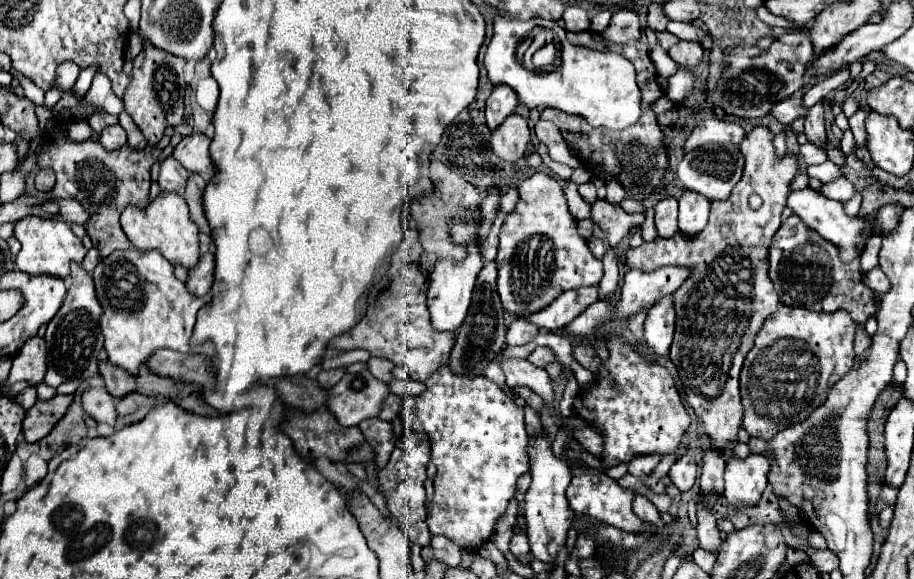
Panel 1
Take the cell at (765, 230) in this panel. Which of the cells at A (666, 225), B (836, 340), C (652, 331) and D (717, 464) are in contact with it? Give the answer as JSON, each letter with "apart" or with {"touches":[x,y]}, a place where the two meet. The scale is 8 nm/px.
{"A":{"touches":[667,237]},"B":{"touches":[743,362]},"C":{"touches":[674,324]},"D":{"touches":[715,450]}}

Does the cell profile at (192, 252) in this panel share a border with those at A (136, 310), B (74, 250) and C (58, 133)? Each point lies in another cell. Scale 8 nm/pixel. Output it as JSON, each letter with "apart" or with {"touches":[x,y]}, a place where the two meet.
{"A":{"touches":[158,252]},"B":"apart","C":{"touches":[121,224]}}

